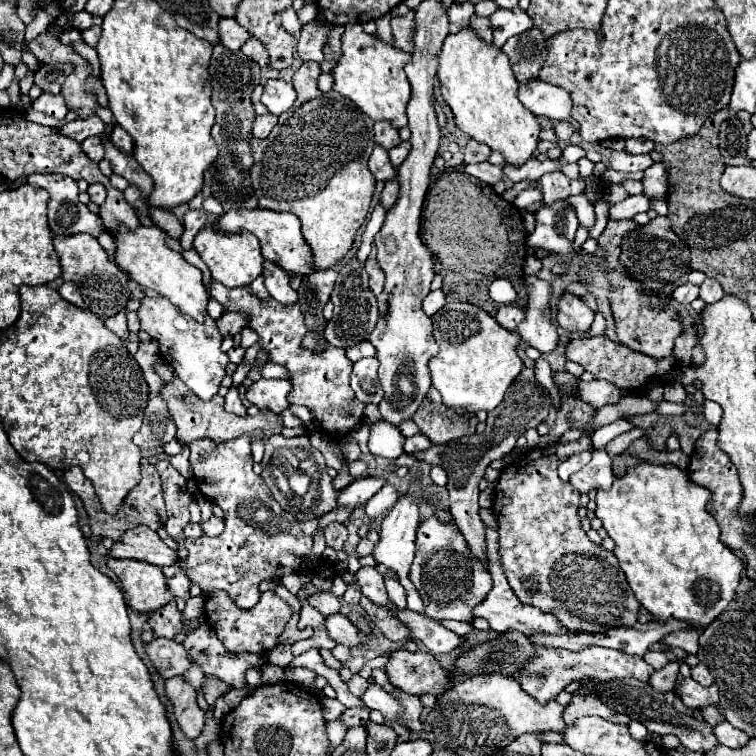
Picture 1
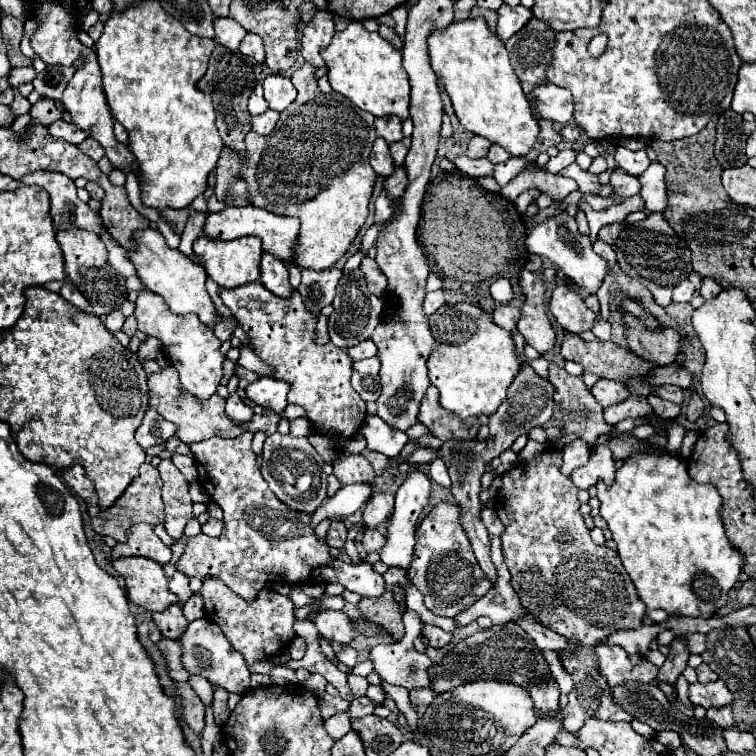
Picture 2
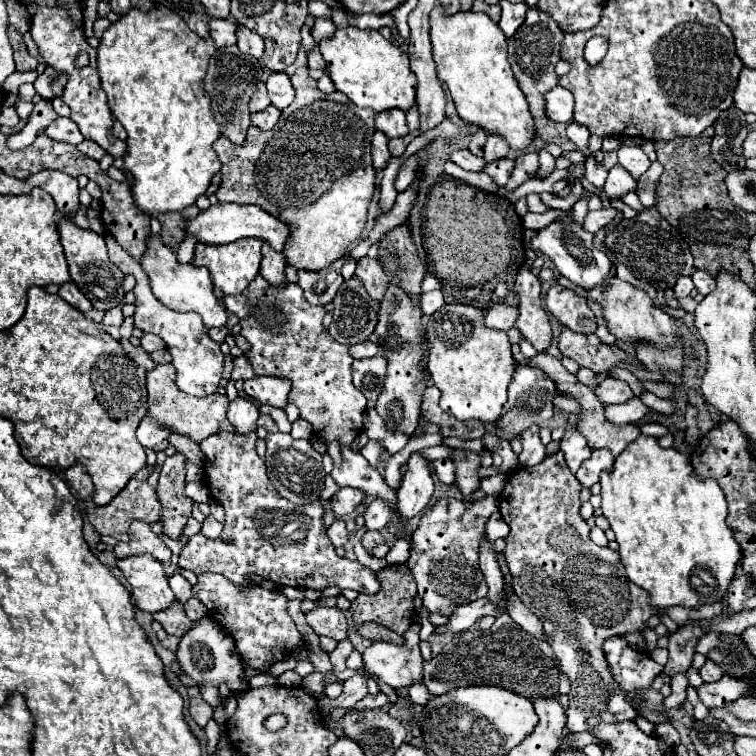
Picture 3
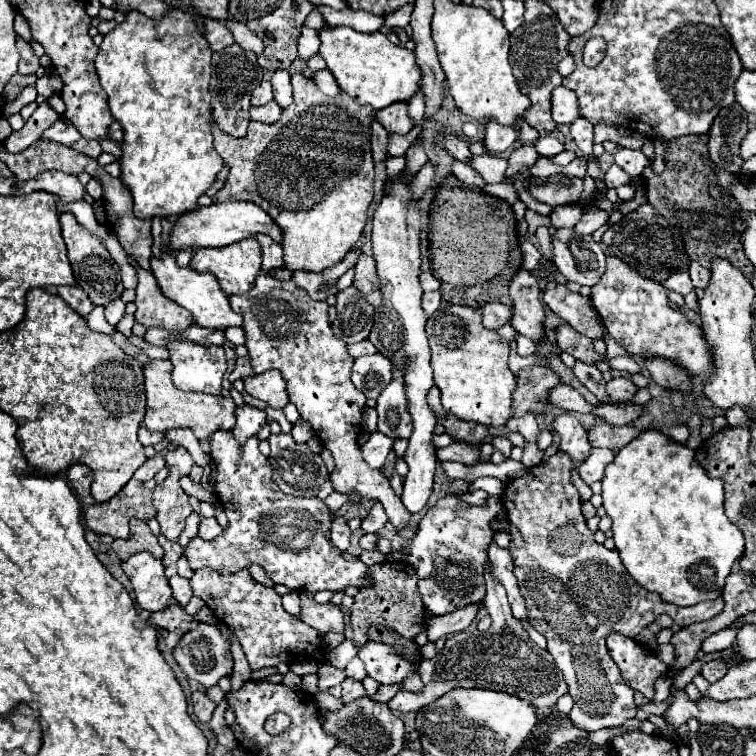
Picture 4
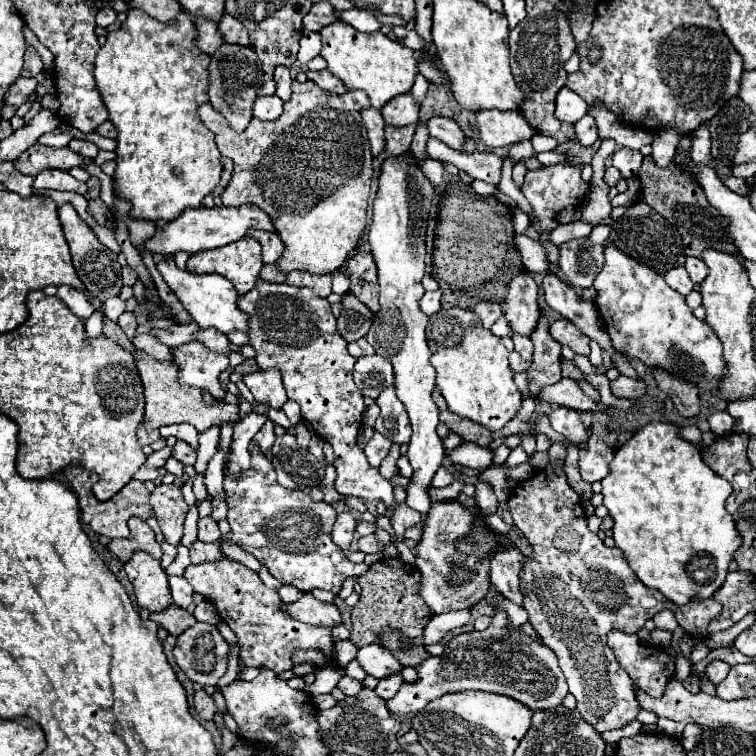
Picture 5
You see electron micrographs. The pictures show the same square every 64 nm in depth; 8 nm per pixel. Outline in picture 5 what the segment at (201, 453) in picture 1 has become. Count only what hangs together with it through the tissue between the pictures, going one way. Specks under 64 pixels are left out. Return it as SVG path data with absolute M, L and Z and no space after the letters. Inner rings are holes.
M250 444L250 454L250 470L242 472L238 482L230 476L224 478L230 524L228 540L254 554L260 564L268 566L274 578L280 582L290 582L302 592L322 588L338 594L348 576L362 576L368 566L364 562L352 564L330 538L330 530L336 520L334 506L326 502L314 502L300 490L280 486L272 464L264 460L266 456L254 444ZM220 540L218 542L212 542L212 544L204 544L204 542L196 542L194 548L190 550L190 558L192 558L192 564L202 564L202 562L212 562L212 560L218 560L222 556L222 550L220 550Z

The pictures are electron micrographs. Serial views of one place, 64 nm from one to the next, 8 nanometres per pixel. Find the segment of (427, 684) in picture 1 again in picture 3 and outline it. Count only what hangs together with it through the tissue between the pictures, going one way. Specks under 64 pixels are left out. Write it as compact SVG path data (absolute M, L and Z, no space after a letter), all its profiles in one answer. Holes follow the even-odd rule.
M414 615L414 624L404 635L404 644L374 642L362 654L366 672L392 688L406 688L422 680L422 655L419 648L421 617Z

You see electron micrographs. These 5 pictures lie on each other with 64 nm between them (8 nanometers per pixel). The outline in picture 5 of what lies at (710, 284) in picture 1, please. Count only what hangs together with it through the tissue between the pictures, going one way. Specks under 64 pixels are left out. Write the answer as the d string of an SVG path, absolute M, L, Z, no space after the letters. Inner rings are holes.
M686 256L684 266L686 266L686 270L688 270L688 274L690 274L690 278L692 278L694 284L700 284L700 282L706 278L706 274L708 274L708 266L706 266L704 260L700 260L700 258Z

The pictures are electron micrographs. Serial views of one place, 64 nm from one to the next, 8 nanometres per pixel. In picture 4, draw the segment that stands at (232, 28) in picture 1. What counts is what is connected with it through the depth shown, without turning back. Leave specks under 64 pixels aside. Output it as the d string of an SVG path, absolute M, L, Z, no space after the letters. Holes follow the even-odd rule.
M210 18L204 20L204 38L208 40L208 46L214 52L218 52L218 50L234 44L232 34L226 30L224 22L220 22L220 20L210 20Z

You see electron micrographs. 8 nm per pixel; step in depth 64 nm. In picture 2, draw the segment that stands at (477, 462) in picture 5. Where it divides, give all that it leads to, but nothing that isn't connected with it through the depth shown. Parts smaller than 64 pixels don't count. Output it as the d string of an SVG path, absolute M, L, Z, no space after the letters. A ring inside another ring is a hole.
M418 448L414 454L408 456L410 464L430 464L434 458L438 458L438 450L434 448Z

